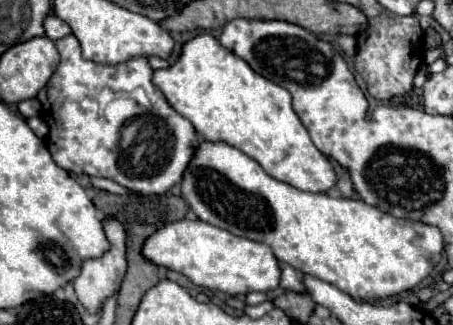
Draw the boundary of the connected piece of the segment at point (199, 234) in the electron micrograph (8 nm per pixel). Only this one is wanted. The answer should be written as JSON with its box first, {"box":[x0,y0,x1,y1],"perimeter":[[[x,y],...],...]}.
{"box":[144,219,280,295],"perimeter":[[[200,219],[176,221],[158,229],[144,243],[144,257],[156,265],[186,275],[194,285],[222,291],[228,295],[244,295],[250,291],[272,291],[280,283],[280,263],[268,245],[232,235],[220,227]]]}

